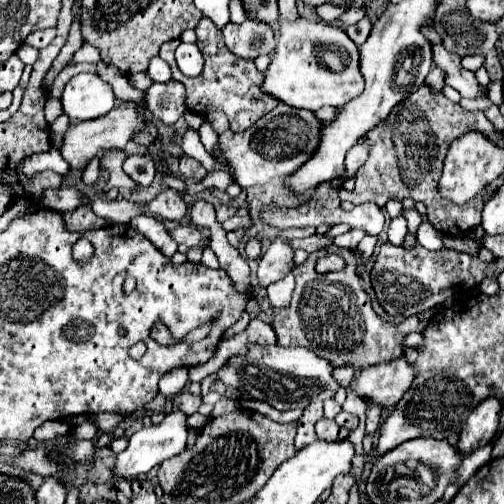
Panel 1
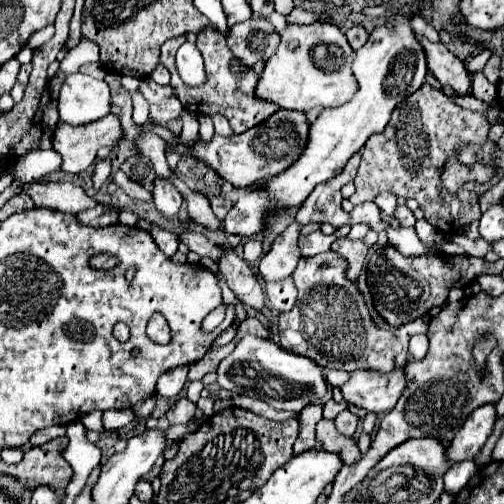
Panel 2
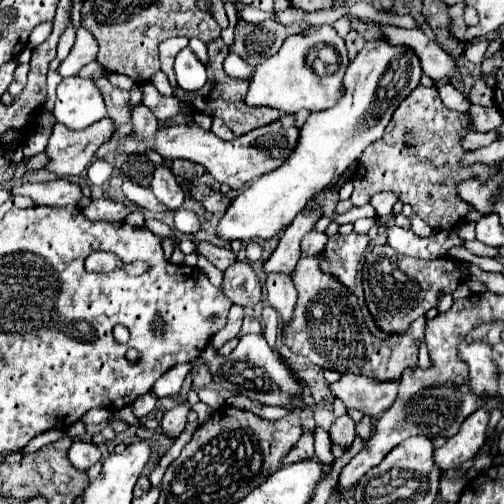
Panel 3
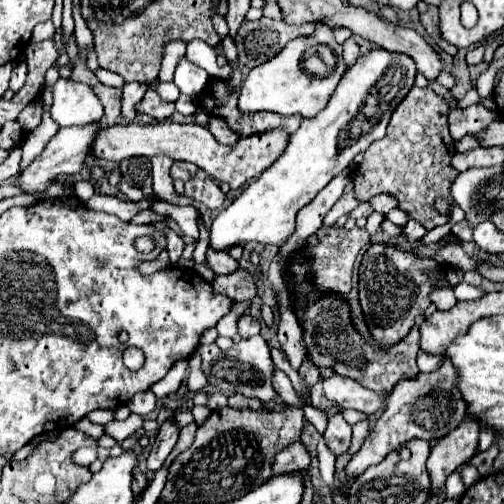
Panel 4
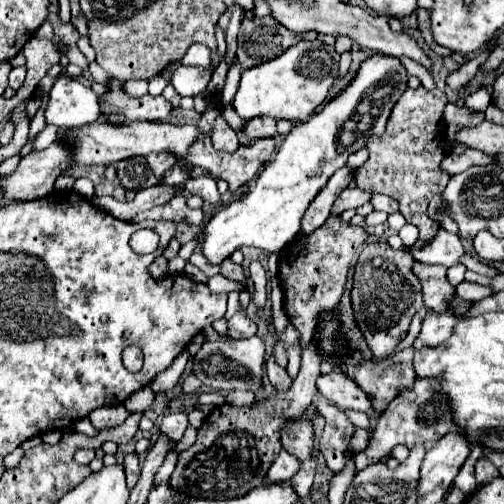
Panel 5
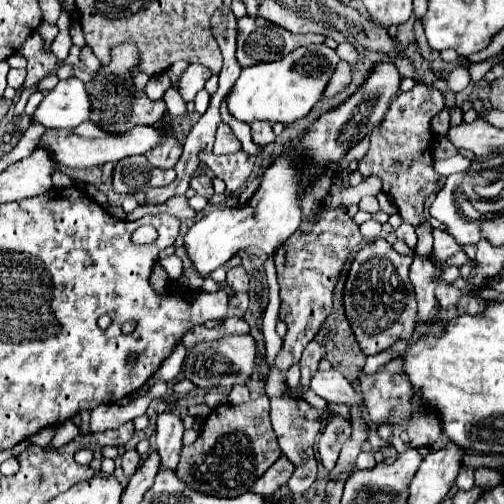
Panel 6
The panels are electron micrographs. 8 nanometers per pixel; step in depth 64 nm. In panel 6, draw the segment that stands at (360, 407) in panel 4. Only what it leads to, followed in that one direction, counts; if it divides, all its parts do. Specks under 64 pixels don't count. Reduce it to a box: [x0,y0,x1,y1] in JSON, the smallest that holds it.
[310,370,362,404]

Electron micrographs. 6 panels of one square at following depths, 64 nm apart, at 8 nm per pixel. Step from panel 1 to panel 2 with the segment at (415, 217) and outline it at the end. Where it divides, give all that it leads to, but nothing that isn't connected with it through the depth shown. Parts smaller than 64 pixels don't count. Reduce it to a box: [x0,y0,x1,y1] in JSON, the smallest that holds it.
[394,206,416,227]

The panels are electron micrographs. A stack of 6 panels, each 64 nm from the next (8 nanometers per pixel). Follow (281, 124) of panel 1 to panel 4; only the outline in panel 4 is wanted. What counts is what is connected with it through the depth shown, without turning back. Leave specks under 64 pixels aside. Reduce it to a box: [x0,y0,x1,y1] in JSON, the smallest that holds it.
[90,122,288,190]

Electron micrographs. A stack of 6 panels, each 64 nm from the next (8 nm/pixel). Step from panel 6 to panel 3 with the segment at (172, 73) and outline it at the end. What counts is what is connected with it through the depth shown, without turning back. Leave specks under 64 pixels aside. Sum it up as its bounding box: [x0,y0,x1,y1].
[189,38,255,78]

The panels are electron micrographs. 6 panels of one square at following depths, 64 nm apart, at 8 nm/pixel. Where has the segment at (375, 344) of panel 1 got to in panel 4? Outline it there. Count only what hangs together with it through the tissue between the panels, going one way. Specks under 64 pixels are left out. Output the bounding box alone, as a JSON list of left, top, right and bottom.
[302,294,420,394]

